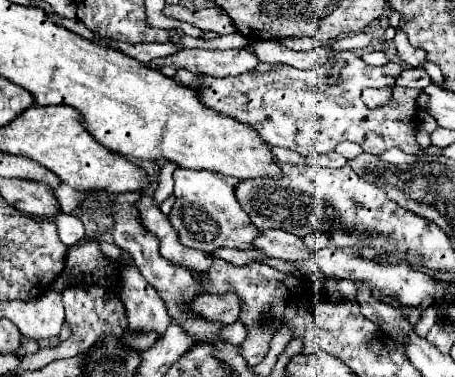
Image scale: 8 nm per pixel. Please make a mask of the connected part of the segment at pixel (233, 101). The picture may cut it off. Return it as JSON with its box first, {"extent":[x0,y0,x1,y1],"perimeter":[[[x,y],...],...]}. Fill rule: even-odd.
{"extent":[193,52,421,156],"perimeter":[[[343,52],[343,58],[347,60],[347,66],[343,66],[343,74],[339,76],[337,84],[329,84],[327,70],[331,68],[331,64],[329,66],[315,66],[313,70],[297,70],[293,66],[283,64],[283,66],[275,66],[271,72],[265,72],[265,74],[247,72],[247,74],[227,76],[227,78],[213,78],[213,76],[201,74],[199,76],[201,84],[193,90],[207,108],[217,110],[221,114],[233,114],[233,118],[237,118],[239,122],[245,122],[245,124],[253,126],[255,130],[259,130],[261,138],[265,142],[269,142],[271,146],[297,150],[303,156],[311,156],[315,152],[319,152],[319,154],[333,152],[335,146],[343,140],[361,144],[367,154],[381,154],[389,148],[399,148],[405,154],[419,154],[421,144],[417,142],[415,134],[419,130],[417,98],[419,98],[421,90],[401,88],[395,84],[395,78],[401,72],[401,66],[395,62],[389,62],[385,66],[369,66],[363,62],[363,58],[357,52]],[[369,86],[375,86],[375,88],[393,86],[393,98],[385,106],[369,110],[361,100],[363,88],[369,88]]]}

